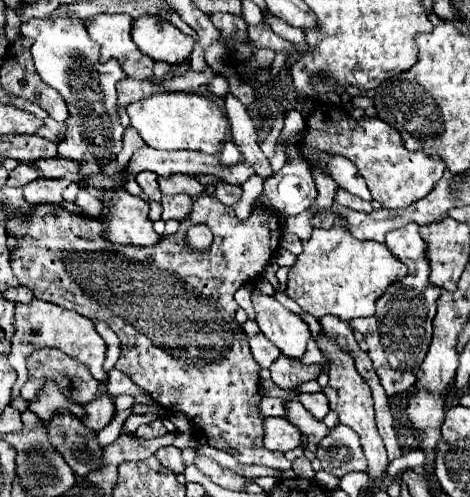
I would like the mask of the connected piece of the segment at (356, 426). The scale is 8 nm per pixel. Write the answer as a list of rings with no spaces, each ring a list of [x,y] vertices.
[[[324,335],[316,341],[316,345],[328,355],[330,359],[330,365],[328,365],[328,385],[324,389],[328,401],[330,401],[330,409],[334,409],[340,417],[340,421],[348,427],[352,427],[358,437],[360,437],[360,443],[362,443],[362,449],[364,449],[364,455],[368,459],[368,477],[374,479],[374,481],[384,481],[386,479],[386,465],[388,465],[388,457],[386,457],[386,449],[384,449],[384,443],[378,435],[378,429],[376,429],[376,419],[374,419],[374,401],[372,401],[372,395],[368,391],[368,383],[364,383],[364,377],[356,371],[354,367],[354,361],[340,351],[340,347],[332,341],[328,341]]]

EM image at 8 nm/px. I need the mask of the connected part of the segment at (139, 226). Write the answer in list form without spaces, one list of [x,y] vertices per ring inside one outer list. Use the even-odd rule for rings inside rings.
[[[102,189],[102,211],[98,221],[106,227],[104,237],[112,243],[120,245],[154,245],[158,243],[160,235],[152,229],[152,221],[148,219],[148,203],[136,195],[130,195],[124,189]]]

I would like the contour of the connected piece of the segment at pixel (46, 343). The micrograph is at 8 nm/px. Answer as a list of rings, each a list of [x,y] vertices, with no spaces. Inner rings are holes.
[[[32,299],[28,305],[24,303],[16,303],[14,309],[14,333],[12,333],[12,349],[8,353],[8,361],[18,373],[18,379],[12,387],[12,397],[20,397],[20,389],[22,385],[28,381],[28,370],[26,360],[32,351],[38,351],[42,347],[52,347],[52,349],[60,349],[66,355],[78,359],[80,363],[84,363],[90,373],[94,375],[94,379],[98,379],[100,383],[106,383],[106,371],[102,369],[104,363],[104,353],[106,353],[106,343],[104,339],[98,335],[92,319],[86,319],[84,315],[76,313],[76,311],[68,311],[62,309],[54,303],[48,301],[40,301],[40,299]]]

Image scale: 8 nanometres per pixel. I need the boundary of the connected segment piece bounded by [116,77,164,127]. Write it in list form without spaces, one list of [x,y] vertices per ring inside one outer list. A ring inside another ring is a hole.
[[[122,79],[116,87],[118,91],[118,111],[120,111],[120,119],[122,119],[122,125],[126,127],[128,125],[128,115],[126,115],[126,105],[130,105],[132,101],[138,101],[138,99],[144,99],[144,97],[150,97],[158,91],[164,91],[160,89],[154,81],[140,81],[140,79]]]

